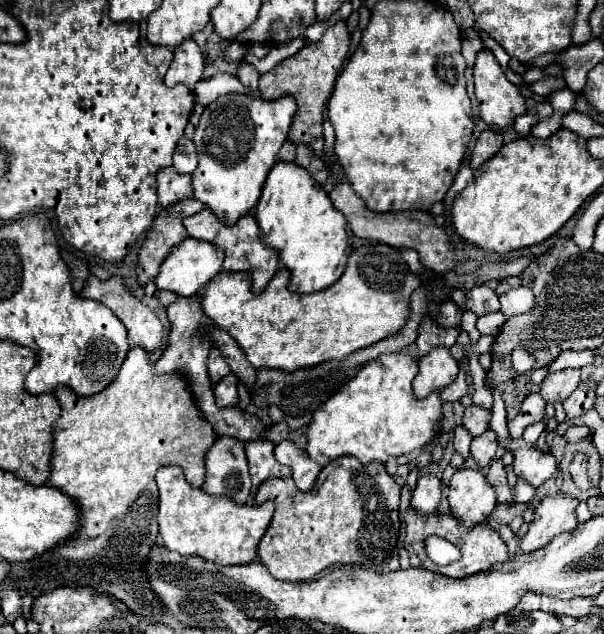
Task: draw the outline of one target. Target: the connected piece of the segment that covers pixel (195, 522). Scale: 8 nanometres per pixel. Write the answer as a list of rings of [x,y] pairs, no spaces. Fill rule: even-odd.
[[[175,466],[159,468],[155,480],[159,488],[159,534],[167,550],[187,558],[199,556],[219,566],[249,564],[257,558],[257,544],[271,522],[275,504],[241,506],[225,496],[207,496],[201,488],[191,488],[187,480],[183,480],[183,470]]]

